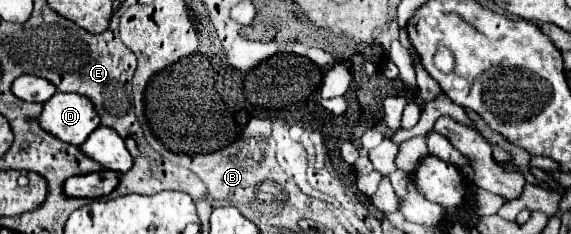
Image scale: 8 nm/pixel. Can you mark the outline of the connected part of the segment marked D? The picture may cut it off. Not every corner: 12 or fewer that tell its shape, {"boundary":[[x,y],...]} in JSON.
{"boundary":[[55,93],[39,119],[45,131],[81,145],[101,123],[79,93]]}

